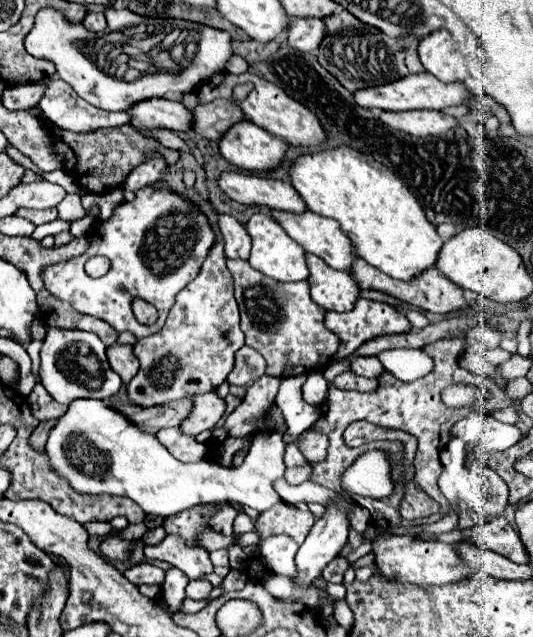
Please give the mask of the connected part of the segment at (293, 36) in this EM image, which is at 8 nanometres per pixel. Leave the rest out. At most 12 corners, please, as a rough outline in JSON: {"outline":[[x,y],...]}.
{"outline":[[290,17],[290,47],[314,51],[324,37],[324,21]]}

